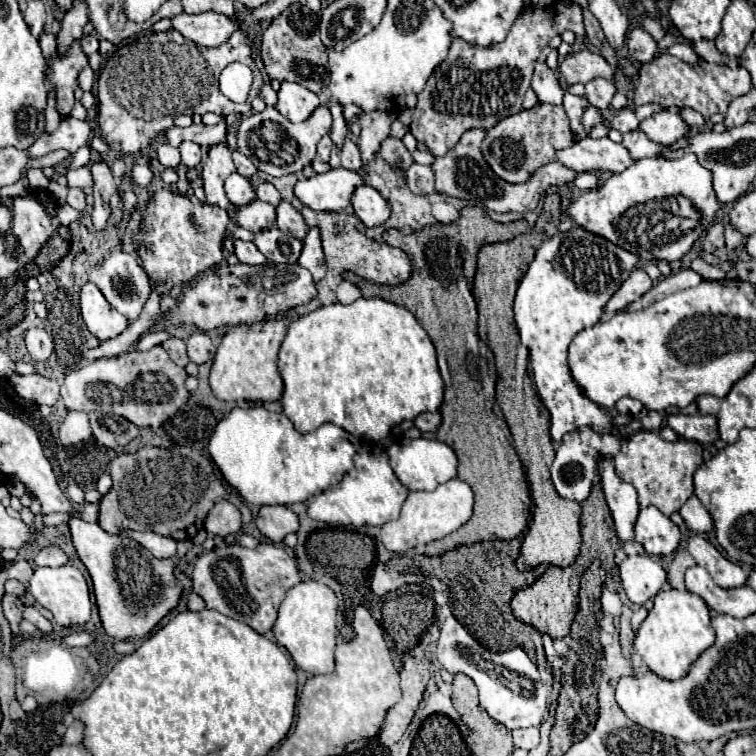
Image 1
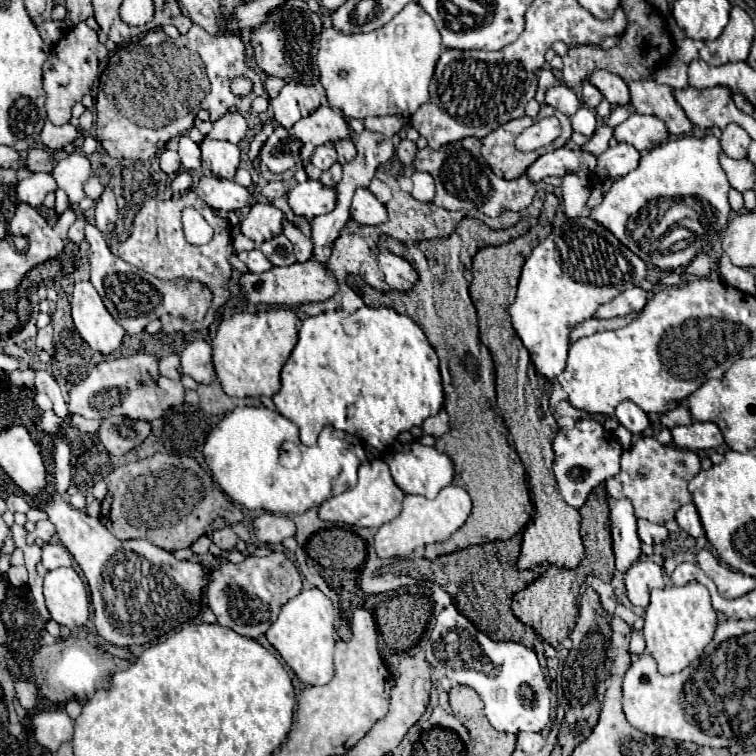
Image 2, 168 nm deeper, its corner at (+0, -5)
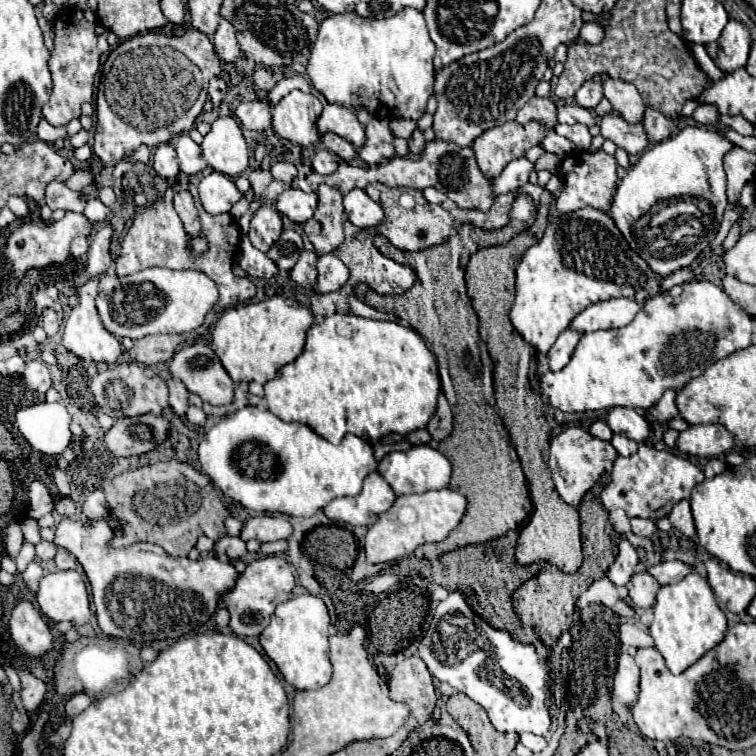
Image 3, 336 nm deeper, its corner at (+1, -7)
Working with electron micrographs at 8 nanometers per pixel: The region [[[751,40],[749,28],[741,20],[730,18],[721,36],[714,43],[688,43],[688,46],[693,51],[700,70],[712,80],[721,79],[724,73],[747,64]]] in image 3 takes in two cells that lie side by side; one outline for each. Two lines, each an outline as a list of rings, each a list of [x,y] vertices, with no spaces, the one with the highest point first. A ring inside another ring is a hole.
[[[730,18],[721,36],[714,43],[704,45],[704,49],[717,68],[727,73],[747,64],[751,40],[749,28],[741,20]]]
[[[688,43],[688,46],[690,50],[693,51],[695,60],[700,66],[700,70],[703,70],[710,80],[723,78],[723,71],[717,68],[717,65],[714,64],[714,60],[712,60],[710,54],[704,49],[704,45]]]

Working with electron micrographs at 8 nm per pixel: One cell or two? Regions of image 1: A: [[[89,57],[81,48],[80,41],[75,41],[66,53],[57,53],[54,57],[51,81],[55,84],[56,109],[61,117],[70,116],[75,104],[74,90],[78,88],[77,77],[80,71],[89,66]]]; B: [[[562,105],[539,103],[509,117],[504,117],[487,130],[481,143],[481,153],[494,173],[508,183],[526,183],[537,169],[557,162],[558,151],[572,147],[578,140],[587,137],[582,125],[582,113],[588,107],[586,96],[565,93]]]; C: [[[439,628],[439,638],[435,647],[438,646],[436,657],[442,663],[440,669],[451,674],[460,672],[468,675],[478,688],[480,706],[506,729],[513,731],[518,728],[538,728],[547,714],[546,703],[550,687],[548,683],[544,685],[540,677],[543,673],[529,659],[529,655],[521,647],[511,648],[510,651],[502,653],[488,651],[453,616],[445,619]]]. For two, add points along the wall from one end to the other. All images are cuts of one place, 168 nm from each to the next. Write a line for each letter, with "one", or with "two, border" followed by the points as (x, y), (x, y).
A: one
B: two, border (562, 105), (569, 119), (569, 128), (577, 140)
C: one

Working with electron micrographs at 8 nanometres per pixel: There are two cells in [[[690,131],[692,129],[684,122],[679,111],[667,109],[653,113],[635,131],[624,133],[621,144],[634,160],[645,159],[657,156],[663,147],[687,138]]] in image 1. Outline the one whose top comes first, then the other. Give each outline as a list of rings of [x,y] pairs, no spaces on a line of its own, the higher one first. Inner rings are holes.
[[[676,109],[653,113],[651,117],[640,123],[639,129],[647,138],[664,147],[673,145],[679,139],[687,138],[692,131]]]
[[[639,128],[635,129],[635,131],[624,133],[621,144],[623,147],[626,147],[627,151],[630,152],[631,158],[634,158],[634,160],[657,156],[664,147],[660,143],[655,143],[647,138],[646,134],[643,134]]]

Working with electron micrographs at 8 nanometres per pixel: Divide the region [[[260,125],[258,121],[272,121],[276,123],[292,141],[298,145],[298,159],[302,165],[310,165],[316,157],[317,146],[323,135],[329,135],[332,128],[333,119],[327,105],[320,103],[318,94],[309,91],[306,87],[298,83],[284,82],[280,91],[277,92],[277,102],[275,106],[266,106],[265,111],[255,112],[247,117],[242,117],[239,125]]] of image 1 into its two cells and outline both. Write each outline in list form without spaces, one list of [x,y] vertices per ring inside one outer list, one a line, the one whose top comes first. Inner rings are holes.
[[[291,82],[281,84],[275,103],[276,110],[295,124],[306,121],[320,105],[318,94]]]
[[[321,104],[306,121],[291,123],[276,110],[276,106],[266,106],[265,111],[255,112],[242,117],[239,125],[260,125],[258,121],[276,123],[292,141],[298,145],[298,159],[302,165],[310,165],[316,157],[317,146],[323,135],[329,135],[333,119],[327,105]]]

